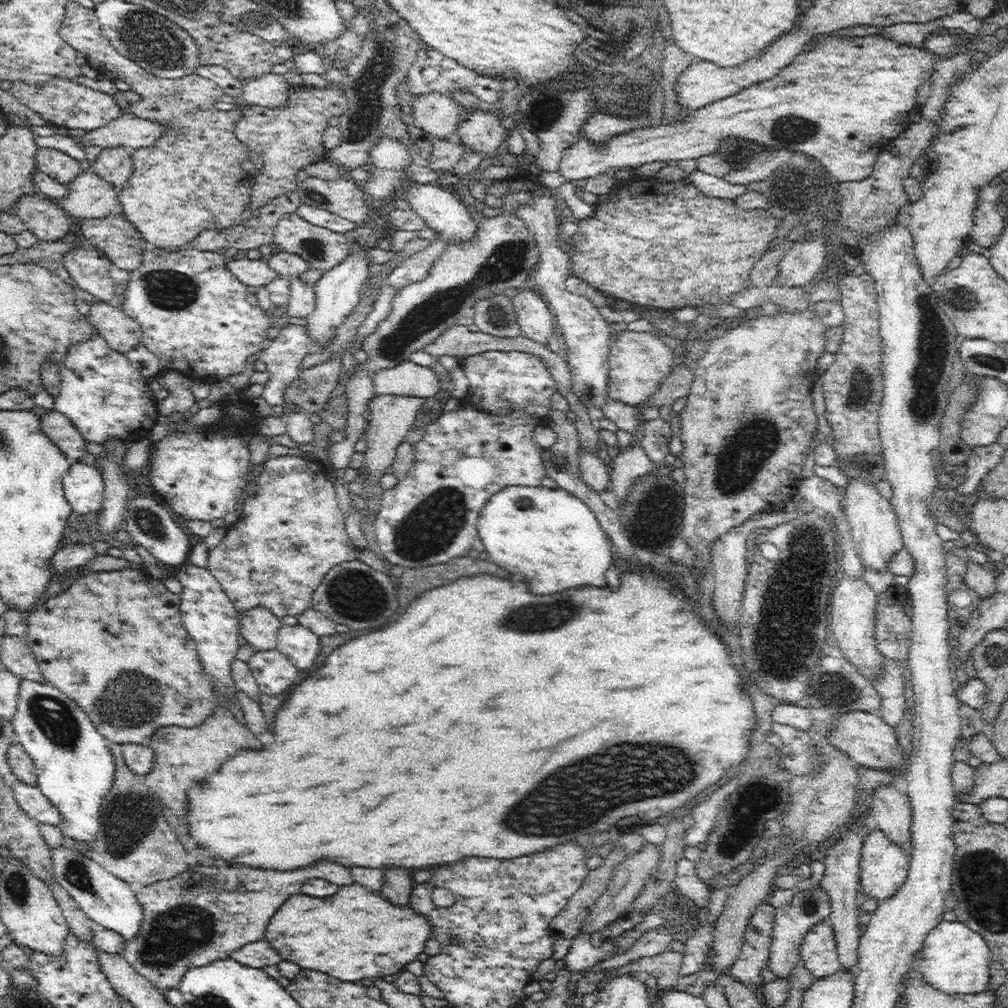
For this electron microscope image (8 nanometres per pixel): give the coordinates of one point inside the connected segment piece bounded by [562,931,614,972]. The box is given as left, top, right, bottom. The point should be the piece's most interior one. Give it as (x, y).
(582, 955)

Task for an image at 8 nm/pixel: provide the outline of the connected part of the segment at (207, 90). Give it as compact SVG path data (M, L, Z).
M67 1L65 8L65 19L61 26L61 31L59 32L62 40L65 40L72 48L75 48L78 52L83 52L87 57L87 64L91 67L100 66L102 70L113 71L116 76L124 78L124 82L131 86L131 90L137 92L141 96L141 101L132 103L131 112L135 113L136 116L144 119L150 119L150 121L158 121L162 125L166 125L168 130L162 138L158 138L156 144L152 144L148 147L140 148L132 153L133 162L133 173L128 179L128 182L118 191L118 200L120 201L120 210L135 227L140 231L141 236L148 242L156 245L164 251L178 251L179 249L188 248L188 244L192 243L199 235L202 230L208 230L208 228L213 228L218 230L218 228L230 228L230 226L236 226L240 224L242 212L244 212L244 206L249 203L251 197L251 186L253 185L253 178L250 174L246 173L242 169L242 162L248 159L248 146L246 146L242 141L238 140L235 135L235 124L238 119L242 116L243 109L242 104L237 105L233 110L218 110L214 107L214 102L218 102L218 98L221 96L221 88L214 81L204 78L197 74L188 74L188 76L182 76L182 78L160 78L159 76L154 76L150 74L147 70L144 70L141 66L138 66L133 61L130 61L124 55L118 53L116 48L112 46L110 39L104 36L101 31L100 23L98 22L98 17L95 15L95 9L85 8L84 5L80 5L78 2Z

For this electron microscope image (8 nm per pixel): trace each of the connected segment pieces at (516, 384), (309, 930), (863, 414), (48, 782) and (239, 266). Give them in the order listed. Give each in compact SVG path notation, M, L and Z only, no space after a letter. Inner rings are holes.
M488 351L480 354L470 355L461 358L461 369L464 375L470 381L469 394L475 394L479 400L478 404L470 404L466 410L455 410L452 412L442 413L437 420L432 421L424 429L424 435L418 442L413 444L414 447L414 464L404 480L397 482L395 486L382 492L380 508L374 522L375 533L377 536L378 546L383 556L392 564L403 566L405 570L416 570L417 567L431 567L438 563L447 563L453 558L460 555L468 555L472 548L472 538L477 535L478 517L488 499L497 492L500 492L508 485L520 486L540 486L542 479L547 476L543 465L543 454L546 451L533 439L533 430L538 425L544 425L549 421L550 402L552 395L557 390L557 385L553 380L552 370L548 370L547 365L542 362L539 356L528 354L527 352L518 351Z
M350 884L340 888L336 896L290 896L272 916L266 938L282 960L292 960L302 968L322 970L342 981L356 982L382 979L405 970L406 964L416 960L424 950L430 928L426 918L414 914L410 906L394 906L380 894L368 892L360 884ZM380 958L388 960L388 966L384 962L378 964Z
M869 273L861 276L845 274L836 283L842 291L839 304L844 312L844 334L838 352L820 378L824 382L825 418L831 424L829 440L836 451L834 465L841 470L846 457L858 454L878 454L882 450L879 431L879 410L882 404L884 376L882 375L882 347L879 335L880 312L877 306L875 281Z
M30 679L19 681L17 709L12 720L15 742L22 745L34 762L37 770L37 787L60 812L62 820L56 825L60 828L62 836L90 842L90 847L93 847L100 828L99 812L102 799L112 789L115 776L116 765L110 748L107 746L108 740L98 733L80 705L56 689L54 685L46 682L38 683Z
M232 260L226 264L227 270L246 286L266 287L279 275L268 267L264 260Z

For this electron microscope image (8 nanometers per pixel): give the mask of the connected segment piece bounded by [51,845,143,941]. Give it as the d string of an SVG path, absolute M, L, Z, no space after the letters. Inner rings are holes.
M61 845L51 852L55 879L68 891L86 916L93 920L96 927L114 930L125 941L133 939L141 927L143 910L129 884L101 868L88 855L75 848L64 848Z

